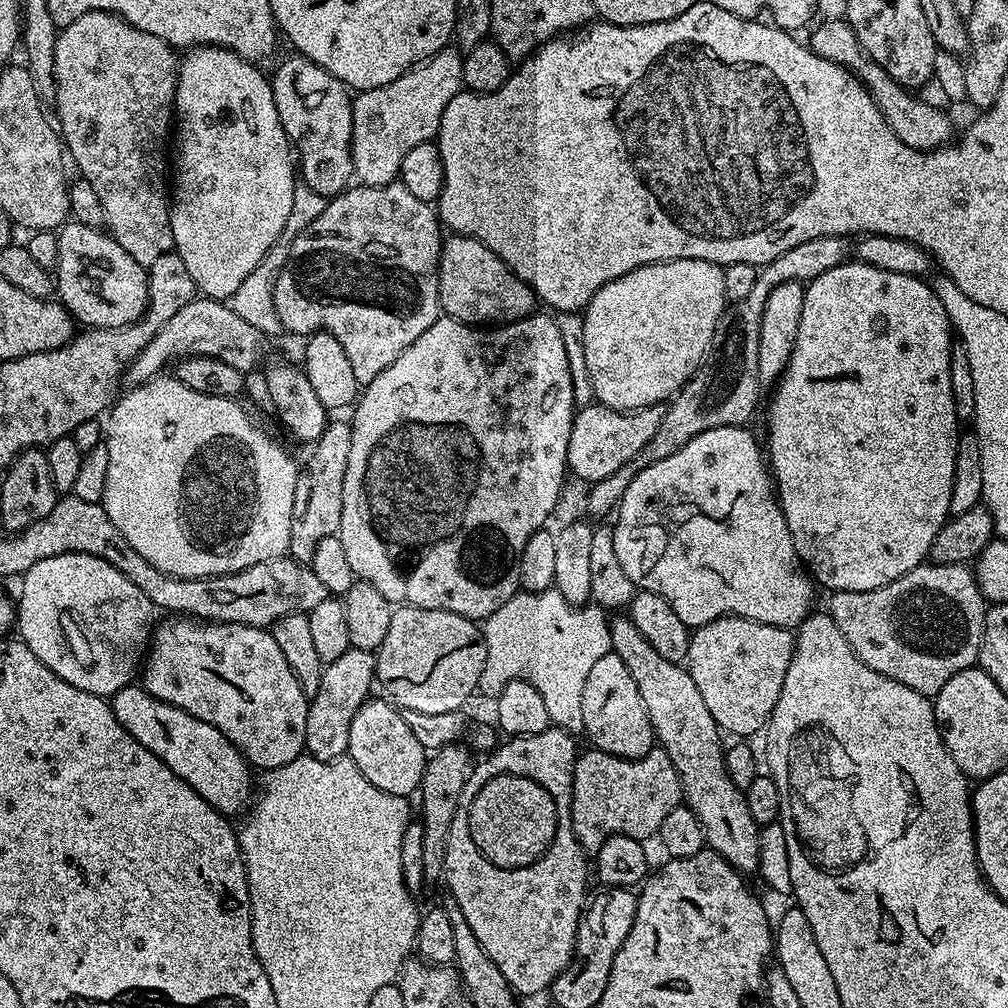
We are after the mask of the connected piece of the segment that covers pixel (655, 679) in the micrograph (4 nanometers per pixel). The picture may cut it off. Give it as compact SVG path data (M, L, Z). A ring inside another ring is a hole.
M615 616L608 625L612 651L626 662L634 686L638 686L638 694L642 694L655 739L678 770L683 799L698 818L707 847L726 858L741 874L755 873L760 866L760 828L754 818L750 818L743 791L730 780L724 765L726 748L723 743L720 745L722 733L714 718L710 718L710 710L706 710L694 678L690 678L684 664L666 662L666 658L646 642L631 616Z

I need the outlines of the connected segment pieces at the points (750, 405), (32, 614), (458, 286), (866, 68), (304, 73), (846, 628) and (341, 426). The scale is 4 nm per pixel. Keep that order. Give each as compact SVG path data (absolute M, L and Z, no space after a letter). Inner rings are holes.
M815 236L810 238L810 242L802 242L798 246L794 246L794 250L786 250L782 254L778 254L778 258L767 261L757 271L756 281L750 294L746 294L746 298L741 300L731 301L718 318L716 333L708 352L701 360L700 365L696 367L693 376L687 380L683 388L672 397L670 403L664 408L664 417L654 438L650 438L650 442L646 442L644 449L629 464L622 466L614 474L610 474L610 478L602 478L597 484L591 485L587 489L590 515L604 516L608 511L609 515L619 505L622 494L626 494L626 486L630 486L630 482L640 471L662 458L670 458L670 454L674 454L674 450L682 450L682 446L686 446L686 442L690 442L690 438L694 438L706 430L714 430L718 426L744 426L749 423L747 420L755 414L756 399L759 398L760 391L762 391L762 385L758 378L758 334L762 334L762 310L766 298L770 298L770 290L774 290L774 286L780 286L782 282L826 274L826 270L845 263L850 254L850 244L848 243L849 241L843 236Z
M67 552L54 558L42 558L30 570L23 573L20 584L20 600L15 605L15 627L20 627L19 639L24 641L39 660L58 678L78 686L95 696L111 698L118 690L133 683L132 675L137 675L142 661L150 647L154 631L154 609L150 598L122 574L114 570L110 562L86 552Z
M452 234L440 246L440 306L445 316L473 326L512 324L537 311L536 293L475 236Z
M847 19L824 20L820 25L817 23L811 29L812 40L810 47L814 54L834 62L838 66L847 68L864 84L864 89L874 98L878 110L886 118L888 131L895 134L897 140L904 143L905 148L913 148L921 154L935 153L936 149L943 148L949 143L952 136L952 120L940 108L935 108L932 104L927 104L924 100L919 100L919 95L913 94L909 89L903 88L902 85L878 62L874 62L868 57L863 46L858 42L854 30L849 26ZM817 27L817 28L816 28ZM816 28L816 29L815 29Z
M299 54L282 61L276 73L271 73L270 83L278 118L298 153L302 182L329 198L343 192L346 182L354 176L351 158L353 93L341 80L334 78L334 74Z
M925 562L920 564L914 570L902 574L902 578L898 578L886 586L878 586L878 590L832 592L829 597L826 611L838 626L838 630L842 630L842 638L846 638L846 642L850 642L854 654L858 654L858 658L862 658L862 662L866 662L866 666L870 666L870 670L874 670L878 674L882 674L894 682L902 682L902 686L910 686L910 690L918 690L918 694L934 698L940 693L942 686L946 686L946 682L950 682L950 678L954 678L954 674L958 674L962 670L973 667L973 665L977 663L980 655L982 634L984 633L986 601L984 595L981 594L980 587L976 581L976 573L968 564L934 564Z
M329 419L322 434L311 445L312 453L308 461L302 464L294 486L294 510L290 514L290 546L287 555L293 560L310 562L314 558L314 550L318 542L327 536L335 536L340 531L342 522L342 482L346 478L346 462L350 462L350 442L352 441L352 425L347 419Z

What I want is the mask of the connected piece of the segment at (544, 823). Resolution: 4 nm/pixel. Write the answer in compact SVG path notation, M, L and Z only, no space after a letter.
M496 775L468 808L471 838L488 861L502 869L530 865L543 856L557 832L557 804L540 783L521 775Z

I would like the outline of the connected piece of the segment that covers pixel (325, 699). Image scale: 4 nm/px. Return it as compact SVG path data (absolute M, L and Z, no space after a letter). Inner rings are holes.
M348 647L342 658L334 658L334 662L324 665L322 680L318 692L310 697L306 714L307 755L319 760L338 760L347 753L350 742L350 722L354 722L354 714L369 699L368 692L374 688L376 680L376 652L358 650Z

